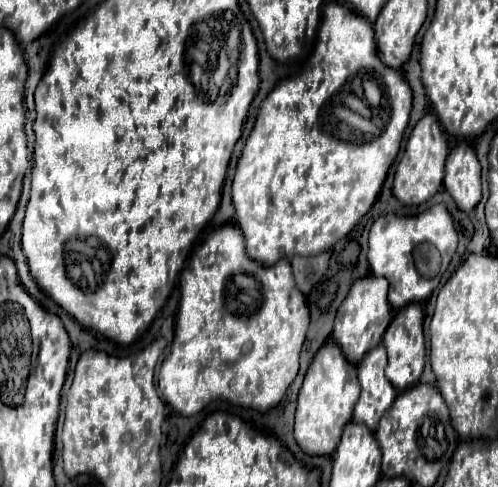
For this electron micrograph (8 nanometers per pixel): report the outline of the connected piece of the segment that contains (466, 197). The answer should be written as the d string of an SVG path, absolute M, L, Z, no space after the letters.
M467 142L457 144L447 156L443 186L453 196L459 210L471 212L479 204L481 166L475 156L475 150Z

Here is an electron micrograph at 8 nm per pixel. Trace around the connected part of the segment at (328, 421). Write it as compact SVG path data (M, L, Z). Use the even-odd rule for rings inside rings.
M325 344L313 358L305 382L299 392L295 412L295 440L299 448L309 456L331 456L339 444L343 426L353 416L353 406L359 400L359 380L353 364L347 362L339 346Z

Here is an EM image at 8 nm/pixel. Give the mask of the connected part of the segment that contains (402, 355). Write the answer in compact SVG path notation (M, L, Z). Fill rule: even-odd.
M419 304L405 306L395 312L391 326L383 338L387 346L387 368L385 374L397 390L407 390L419 382L419 376L425 366L425 336L423 336L423 308Z

